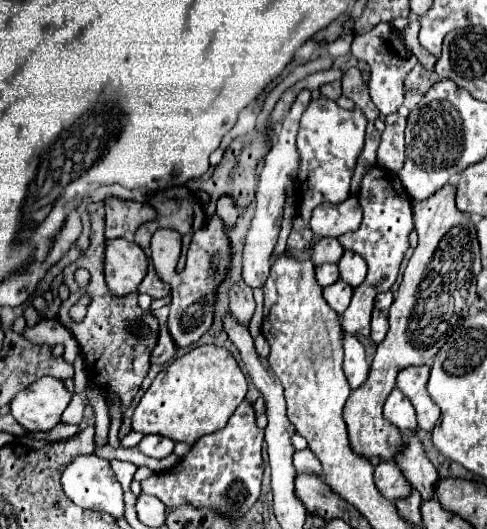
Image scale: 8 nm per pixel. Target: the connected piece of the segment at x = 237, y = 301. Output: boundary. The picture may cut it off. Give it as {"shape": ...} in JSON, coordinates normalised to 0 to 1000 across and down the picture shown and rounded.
{"shape":[[[489,537],[472,552],[472,590],[485,605],[493,605],[505,620],[513,616],[513,605],[522,597],[526,571],[517,563],[517,544],[509,537]]]}

